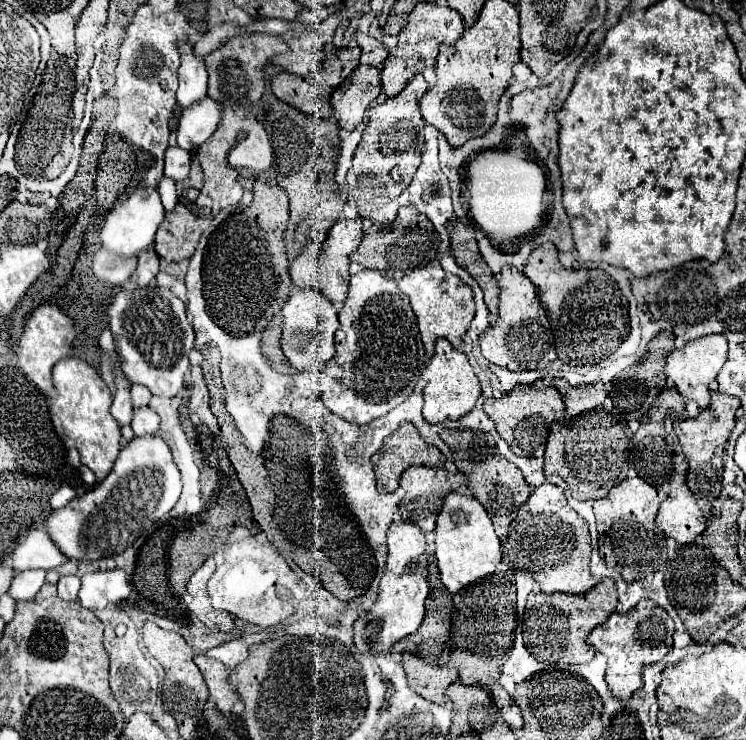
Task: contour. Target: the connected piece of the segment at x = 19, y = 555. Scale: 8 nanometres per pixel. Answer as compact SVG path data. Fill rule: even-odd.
M38 528L32 530L24 542L18 544L18 548L12 554L12 568L14 572L24 572L24 570L52 570L60 564L64 564L66 558L62 552L58 552L48 538L48 534Z

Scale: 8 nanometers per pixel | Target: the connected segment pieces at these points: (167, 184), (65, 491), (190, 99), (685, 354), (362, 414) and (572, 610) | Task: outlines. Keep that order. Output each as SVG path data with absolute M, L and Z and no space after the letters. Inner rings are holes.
M162 178L160 184L158 184L158 194L160 194L160 200L162 200L162 206L166 212L174 210L176 204L178 204L178 194L176 194L176 186L170 178Z
M60 486L60 488L50 496L50 506L52 506L52 510L62 508L62 506L68 504L74 496L76 496L76 488L72 488L72 486Z
M182 42L182 66L178 70L180 74L180 86L176 90L176 102L184 110L186 106L192 106L194 102L200 102L206 96L206 68L202 58L192 56L192 48Z
M702 336L702 338L690 340L682 350L672 350L668 354L666 378L674 382L674 386L684 398L690 398L696 402L696 386L708 386L718 376L718 370L724 366L728 358L726 350L728 350L728 344L724 336Z
M364 268L350 276L348 298L338 318L336 354L320 372L322 402L330 412L362 426L388 414L412 394L426 366L424 346L406 294L378 270Z
M530 582L528 594L518 594L514 606L514 626L544 626L544 630L566 630L566 650L574 646L586 646L586 636L592 628L606 622L608 616L614 612L618 602L614 582L598 582L586 594L544 594L538 592L536 586Z

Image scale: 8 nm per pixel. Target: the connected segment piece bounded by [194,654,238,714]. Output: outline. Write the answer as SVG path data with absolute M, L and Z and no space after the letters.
M196 654L194 662L200 668L200 672L202 672L202 676L204 676L206 684L208 684L210 700L216 704L216 708L220 712L228 714L232 710L234 702L238 700L238 694L236 694L236 690L228 682L228 674L224 670L224 664L214 660L214 658L202 656L202 654Z

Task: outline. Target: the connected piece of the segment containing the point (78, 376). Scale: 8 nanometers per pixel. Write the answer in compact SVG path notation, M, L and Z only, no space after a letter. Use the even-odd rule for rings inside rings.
M64 358L62 362L58 362L52 369L52 381L54 390L50 397L49 414L55 431L59 436L67 436L76 442L76 448L80 452L80 460L82 464L86 464L96 476L98 482L104 480L114 464L114 458L120 452L120 426L118 422L110 416L110 402L112 402L112 392L106 386L106 382L102 380L102 376L84 360L80 358Z

